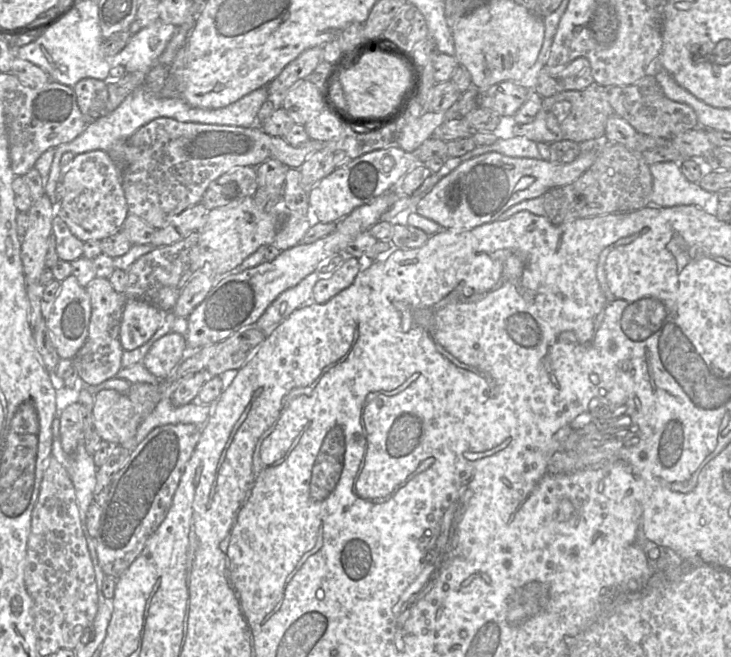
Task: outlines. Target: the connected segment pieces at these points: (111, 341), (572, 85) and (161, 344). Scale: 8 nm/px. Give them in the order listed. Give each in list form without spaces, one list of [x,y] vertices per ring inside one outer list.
[[[95,277],[87,285],[86,291],[91,303],[88,336],[72,359],[72,367],[77,371],[78,377],[85,383],[85,386],[97,386],[115,378],[122,368],[121,360],[124,349],[119,341],[119,333],[126,299],[123,294],[113,288],[108,278]]]
[[[584,57],[566,66],[544,66],[538,76],[535,91],[542,97],[550,97],[563,91],[579,91],[594,82],[589,61]]]
[[[172,331],[151,346],[142,363],[152,375],[168,381],[171,373],[185,358],[186,349],[184,335]]]

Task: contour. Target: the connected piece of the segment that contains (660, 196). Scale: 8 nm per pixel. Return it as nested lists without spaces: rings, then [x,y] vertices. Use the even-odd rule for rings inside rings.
[[[668,161],[649,166],[653,177],[651,204],[661,207],[694,205],[703,208],[713,193],[690,182],[680,170],[680,163]]]

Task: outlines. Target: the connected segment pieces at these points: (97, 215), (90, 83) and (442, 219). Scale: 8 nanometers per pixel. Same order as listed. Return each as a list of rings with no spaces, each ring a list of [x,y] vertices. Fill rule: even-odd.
[[[105,150],[79,153],[62,172],[65,188],[56,214],[67,224],[71,233],[82,242],[99,240],[122,229],[128,207],[121,181],[121,169]]]
[[[83,78],[74,86],[77,105],[86,121],[90,123],[108,114],[107,82],[94,78]]]
[[[598,149],[580,153],[570,163],[510,157],[487,152],[462,162],[438,181],[417,203],[415,212],[437,222],[443,229],[471,229],[493,222],[511,206],[544,195],[548,190],[572,183],[595,162]]]

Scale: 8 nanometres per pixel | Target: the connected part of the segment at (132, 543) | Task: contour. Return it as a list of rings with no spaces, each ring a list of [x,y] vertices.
[[[167,424],[164,426],[159,426],[154,428],[130,453],[127,462],[120,469],[120,471],[116,474],[111,490],[109,492],[109,496],[107,497],[107,501],[103,507],[101,507],[101,525],[98,535],[96,537],[96,554],[98,558],[99,565],[103,572],[106,574],[106,577],[119,578],[135,561],[135,559],[142,552],[147,540],[151,537],[151,535],[158,529],[160,524],[165,519],[172,501],[174,494],[179,485],[182,474],[185,470],[187,463],[189,462],[201,436],[202,427],[197,426],[195,424]]]

